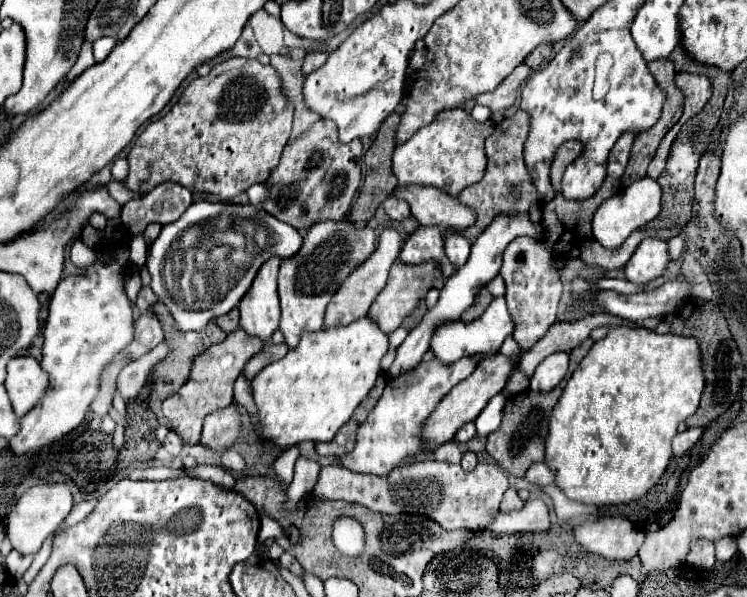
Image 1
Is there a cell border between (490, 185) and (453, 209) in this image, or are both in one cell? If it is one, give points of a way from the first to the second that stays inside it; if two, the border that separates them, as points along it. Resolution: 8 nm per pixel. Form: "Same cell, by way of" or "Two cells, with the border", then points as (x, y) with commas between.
Two cells, with the border (445, 231), (448, 227), (465, 229), (474, 224), (475, 211), (472, 211), (470, 207), (466, 207), (457, 197)

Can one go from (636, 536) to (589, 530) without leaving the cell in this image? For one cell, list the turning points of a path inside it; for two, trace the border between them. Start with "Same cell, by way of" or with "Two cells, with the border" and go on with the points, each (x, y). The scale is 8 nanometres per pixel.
Same cell, by way of (613, 537)

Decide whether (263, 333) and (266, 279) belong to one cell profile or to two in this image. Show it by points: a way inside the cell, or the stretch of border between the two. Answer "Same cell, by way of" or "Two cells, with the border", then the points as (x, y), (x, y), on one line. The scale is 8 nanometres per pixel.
Same cell, by way of (263, 306)

